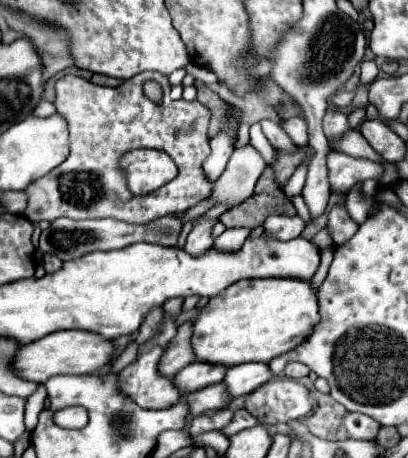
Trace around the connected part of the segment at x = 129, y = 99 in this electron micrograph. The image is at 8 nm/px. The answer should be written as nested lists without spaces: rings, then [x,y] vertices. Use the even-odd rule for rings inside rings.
[[[141,72],[117,88],[97,86],[81,76],[67,74],[57,80],[55,88],[55,106],[67,120],[71,152],[63,164],[27,186],[25,218],[31,222],[53,222],[61,216],[73,220],[115,218],[131,224],[147,224],[163,218],[165,214],[185,212],[211,194],[213,182],[203,172],[203,162],[211,154],[207,140],[211,112],[197,100],[171,100],[169,80],[165,74]],[[137,78],[139,82],[145,78],[145,82],[155,80],[161,84],[163,98],[159,104],[143,94],[143,84],[137,86]],[[137,148],[159,148],[167,152],[177,164],[179,174],[153,194],[133,196],[127,188],[123,172],[119,170],[119,158]]]

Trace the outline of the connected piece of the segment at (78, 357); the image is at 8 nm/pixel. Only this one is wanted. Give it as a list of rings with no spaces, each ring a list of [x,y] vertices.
[[[61,330],[57,334],[49,334],[37,342],[25,344],[15,362],[13,368],[21,378],[33,380],[33,382],[47,382],[51,376],[59,374],[93,374],[113,360],[115,346],[111,340],[101,338],[99,334],[89,334],[87,330]]]

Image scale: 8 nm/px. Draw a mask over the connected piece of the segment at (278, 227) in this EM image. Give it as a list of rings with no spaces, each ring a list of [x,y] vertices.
[[[269,216],[265,220],[265,232],[271,232],[279,240],[291,240],[299,236],[305,228],[305,222],[299,216]]]

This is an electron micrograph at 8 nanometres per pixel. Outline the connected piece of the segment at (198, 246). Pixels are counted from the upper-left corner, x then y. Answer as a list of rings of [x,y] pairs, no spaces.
[[[199,218],[195,222],[195,226],[191,228],[187,242],[185,242],[185,250],[189,254],[203,254],[207,248],[211,248],[213,238],[211,238],[211,230],[215,226],[215,220],[209,218]]]

